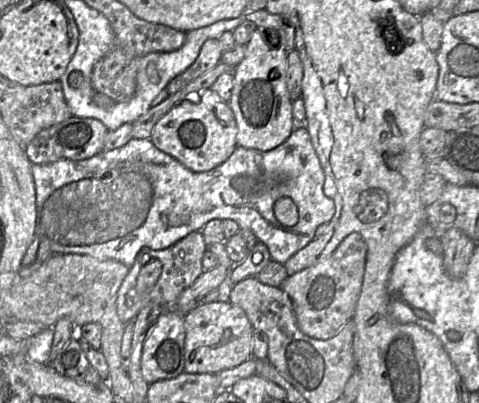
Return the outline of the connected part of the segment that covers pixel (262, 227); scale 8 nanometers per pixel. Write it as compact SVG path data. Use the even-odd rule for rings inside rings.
M296 124L292 133L286 141L279 146L266 151L261 151L253 148L237 146L232 155L223 163L215 168L204 171L194 172L187 168L173 156L158 149L151 139L134 139L122 147L112 150L102 151L89 158L82 160L59 159L52 163L34 164L31 165L33 179L36 191L36 227L35 235L43 238L50 246L53 254L57 253L80 253L88 254L100 260L112 259L119 261L129 268L134 263L139 251L143 247L149 247L153 250L165 249L180 239L187 236L193 231L201 231L204 225L212 219L232 219L240 229L247 229L254 233L257 240L262 242L268 248L271 259L284 264L292 255L304 248L315 237L316 229L322 224L328 223L335 214L335 204L332 198L329 198L324 193L325 173L320 163L320 159L314 149L310 134L303 124ZM282 198L291 198L298 208L299 219L293 226L285 226L280 223L274 213L275 202Z

